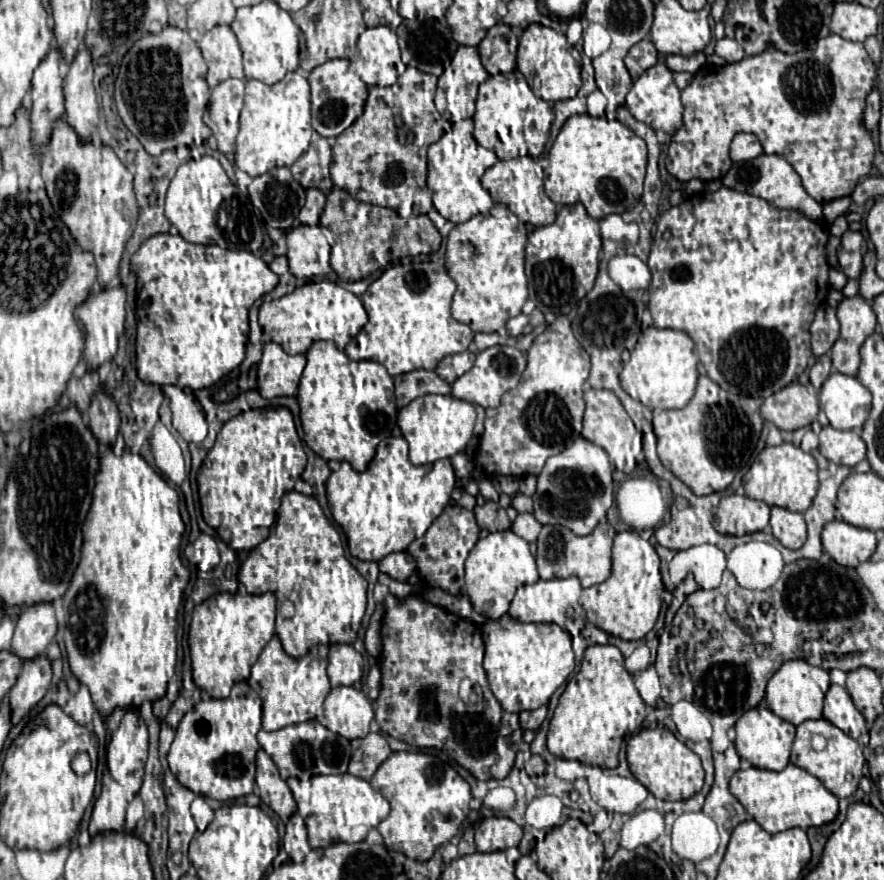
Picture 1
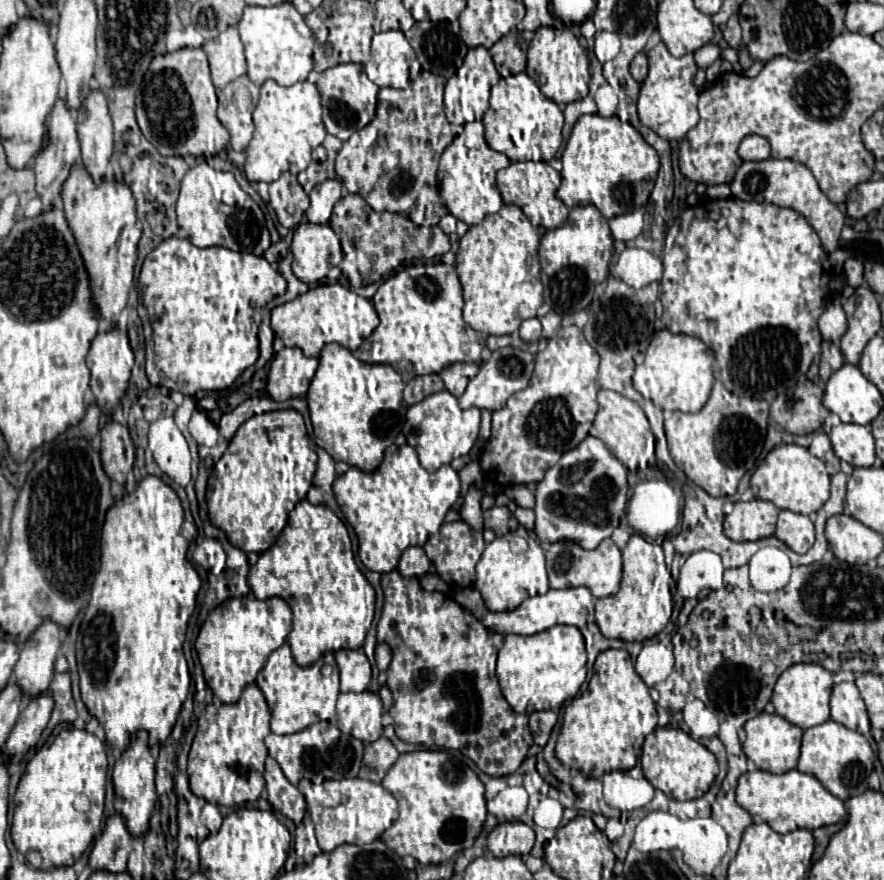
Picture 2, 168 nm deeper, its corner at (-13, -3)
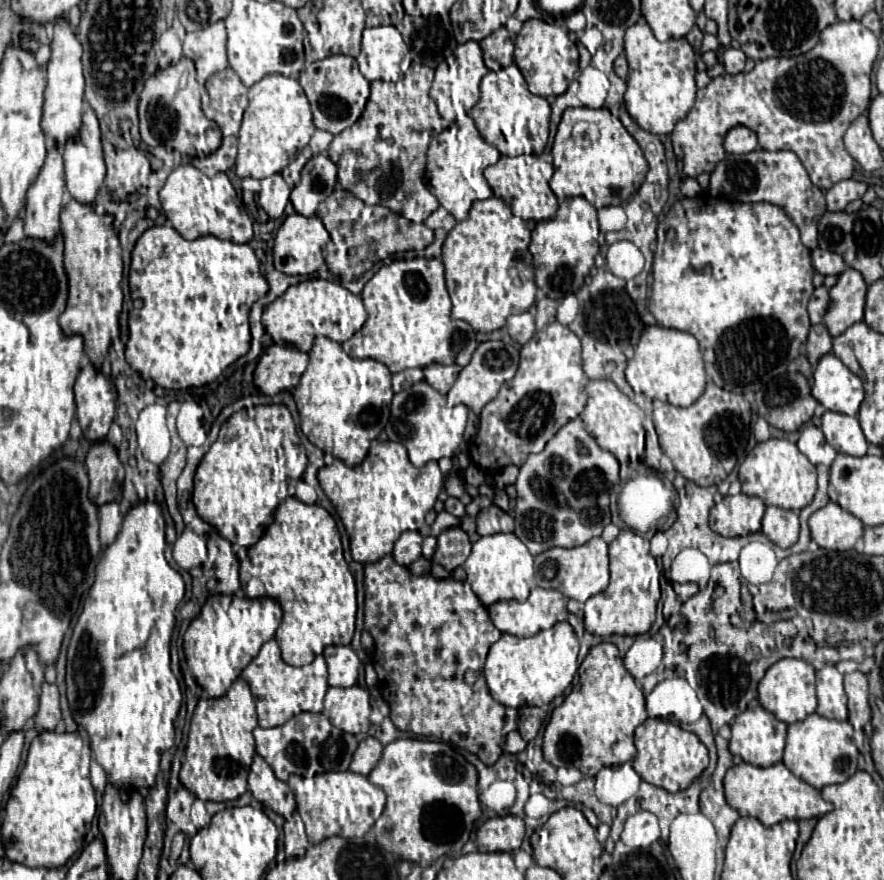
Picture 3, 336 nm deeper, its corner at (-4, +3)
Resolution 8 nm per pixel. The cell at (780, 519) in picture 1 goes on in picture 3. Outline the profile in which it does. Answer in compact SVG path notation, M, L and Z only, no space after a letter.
M768 507L762 519L762 533L766 533L768 539L782 549L792 547L800 533L798 513L780 507Z

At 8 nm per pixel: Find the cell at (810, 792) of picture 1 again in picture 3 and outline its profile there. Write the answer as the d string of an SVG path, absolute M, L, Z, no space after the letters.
M740 763L728 769L724 777L726 801L730 807L740 811L740 815L756 817L764 825L776 825L784 819L812 819L822 817L832 811L832 803L822 799L822 793L798 779L784 763L776 763L772 767L756 767L750 763Z

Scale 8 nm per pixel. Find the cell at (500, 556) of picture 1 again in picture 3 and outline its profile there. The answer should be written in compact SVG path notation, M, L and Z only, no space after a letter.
M494 533L480 537L472 545L472 553L462 567L468 575L466 581L484 607L490 607L500 599L526 601L530 589L534 587L534 559L514 533Z

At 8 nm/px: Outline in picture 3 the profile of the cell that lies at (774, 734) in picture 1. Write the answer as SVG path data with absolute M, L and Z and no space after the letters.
M760 705L754 709L746 709L740 713L732 723L732 737L730 737L730 751L738 757L742 757L750 765L758 767L770 767L782 761L784 755L784 743L786 743L786 729L788 725L778 721L772 713L762 709Z

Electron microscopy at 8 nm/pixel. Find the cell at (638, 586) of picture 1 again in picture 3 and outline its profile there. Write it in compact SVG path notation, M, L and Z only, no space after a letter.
M622 529L618 539L610 543L610 585L606 591L592 595L584 605L586 631L600 637L648 633L656 619L660 577L661 571L650 553L650 541L632 529Z

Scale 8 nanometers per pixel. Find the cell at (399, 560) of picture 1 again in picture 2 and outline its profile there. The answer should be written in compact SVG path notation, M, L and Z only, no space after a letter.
M415 545L415 547L407 547L399 559L397 569L401 571L401 575L405 577L421 577L429 571L429 559L423 551L423 547Z

